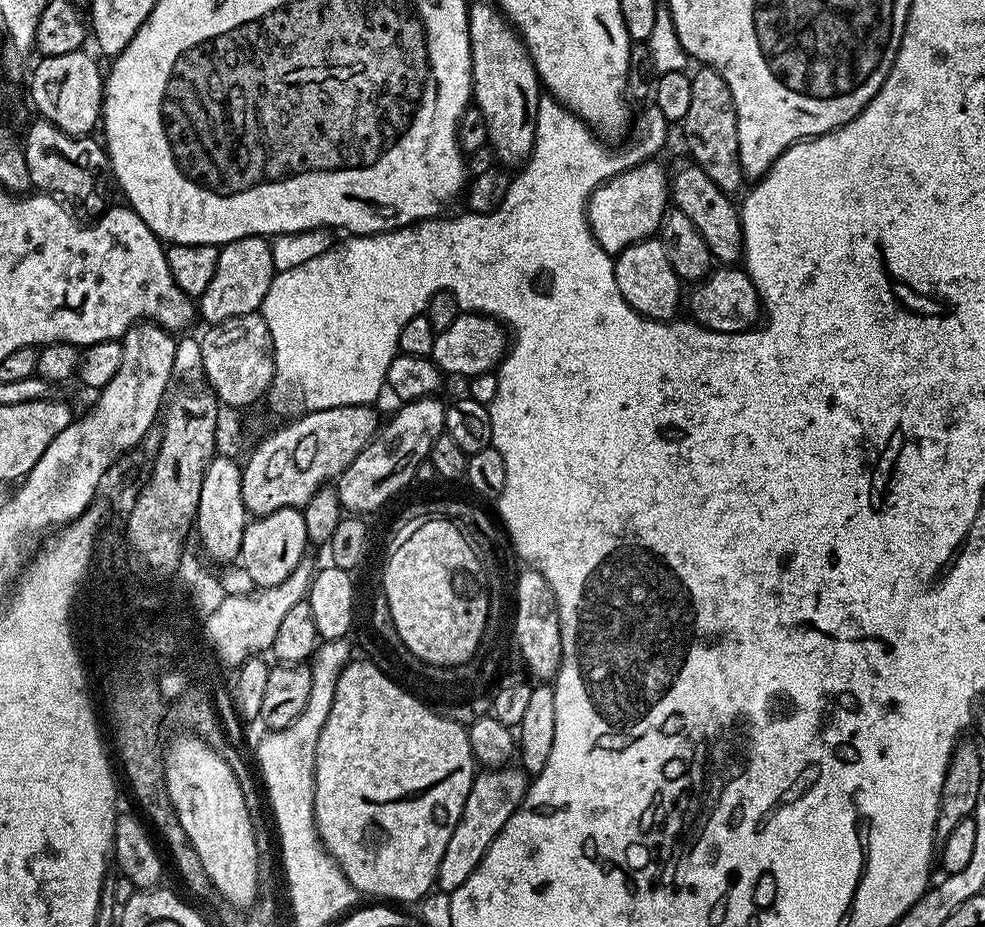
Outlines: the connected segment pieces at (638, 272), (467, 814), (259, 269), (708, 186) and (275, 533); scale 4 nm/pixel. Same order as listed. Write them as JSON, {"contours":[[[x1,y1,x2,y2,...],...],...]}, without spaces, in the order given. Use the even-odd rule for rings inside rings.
{"contours":[[[658,238,639,240,636,244,626,246,626,250,622,250,615,257,614,263,616,266,614,278,618,282,620,297,626,298,629,306,647,320,671,321,668,319,682,308,682,296,680,300,682,281,677,276,674,266,670,266,670,258,666,258,666,250]],[[505,766,477,771,472,777,470,794,466,798,466,806,460,815,458,826,454,826,454,834,450,834,450,843,446,846,446,854,442,854,442,862,438,862,438,874,435,887,439,891,450,894,474,874,478,862,490,850,490,842,498,838,502,826,510,822,510,818,520,809,524,795,528,793,529,773,520,766]],[[247,236,246,238,238,238,234,242,223,245,220,248,218,254,218,266,214,266,214,278,210,278,210,286,206,286,206,290,198,298,198,316,202,321,205,320,205,325,211,326,213,324,221,324,226,322,226,318,238,318,242,314,250,314,251,312,260,312,264,306,264,299,266,298,266,290,270,290,270,282,273,276,277,273,276,267,274,266,274,258,272,257,272,245,263,236]],[[684,158,681,164,670,168,670,200,675,211,686,214,694,226,698,226,698,234,706,238,706,246,710,246,713,257,721,265,732,266,744,255,744,235,740,225,740,210,729,193,723,192,691,159]],[[283,508,274,510,274,514,249,519,242,534,238,560,253,578,257,589,273,588,286,582,286,578,294,574,300,561,305,559,307,552,304,551,307,548,310,548,310,541,306,534,303,511,298,508]]]}

